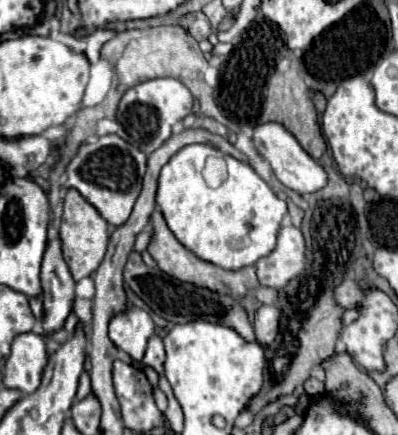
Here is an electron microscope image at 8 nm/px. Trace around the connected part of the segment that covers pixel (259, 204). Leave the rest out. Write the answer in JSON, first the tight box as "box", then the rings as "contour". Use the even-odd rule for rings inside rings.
{"box":[157,145,287,271],"contour":[[[187,145],[175,153],[169,163],[161,169],[157,205],[163,211],[163,217],[173,231],[173,235],[199,259],[213,263],[217,267],[237,271],[247,265],[255,265],[261,257],[269,255],[275,249],[279,227],[287,215],[287,203],[275,195],[275,191],[253,171],[245,161],[239,161],[231,155],[221,153],[213,145]],[[209,157],[223,157],[227,163],[227,179],[219,187],[209,187],[203,179],[203,169]]]}

